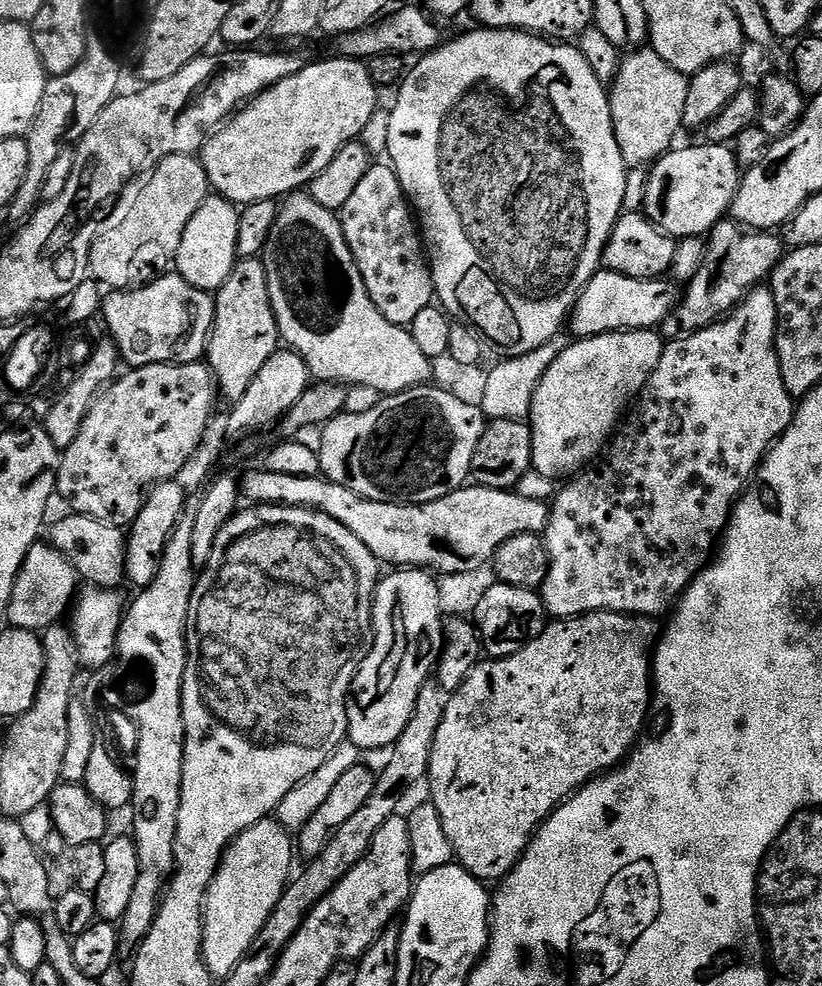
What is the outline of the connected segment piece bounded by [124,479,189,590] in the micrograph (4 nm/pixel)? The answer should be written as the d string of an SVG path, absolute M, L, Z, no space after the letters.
M175 479L157 484L144 497L142 510L127 529L124 545L124 574L127 583L129 585L132 583L136 590L148 588L150 582L158 574L158 566L162 562L166 542L170 538L178 518L184 513L186 505L189 503L188 496L184 493L184 488L180 483L179 479Z

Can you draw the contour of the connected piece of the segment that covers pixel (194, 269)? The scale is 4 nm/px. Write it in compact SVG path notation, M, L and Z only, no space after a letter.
M209 195L207 200L198 206L194 218L186 225L182 234L182 246L178 246L178 254L174 261L175 271L190 286L201 288L209 294L215 293L230 278L230 270L238 259L238 222L240 214L237 205L231 204L222 196Z

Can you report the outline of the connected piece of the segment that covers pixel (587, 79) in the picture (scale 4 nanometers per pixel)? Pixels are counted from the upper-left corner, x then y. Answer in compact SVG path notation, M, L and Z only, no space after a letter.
M483 26L475 29L477 32L468 32L465 36L460 36L457 40L441 43L439 48L435 48L433 52L421 55L415 61L416 64L407 69L406 75L398 85L398 91L395 93L396 105L390 108L389 116L389 140L387 159L390 161L390 166L396 172L396 176L400 180L400 185L403 186L405 192L410 197L410 203L418 213L418 227L422 233L424 247L429 265L432 269L432 287L434 289L435 299L438 301L439 307L443 308L448 313L449 317L460 318L460 315L465 312L468 315L467 323L485 341L493 340L500 348L505 348L508 351L509 357L521 356L522 354L530 354L534 350L538 350L538 346L548 344L554 339L557 339L561 334L560 327L565 327L566 321L569 319L570 313L576 307L576 300L583 292L584 288L597 272L601 271L602 261L604 259L604 247L610 238L610 234L614 230L616 220L625 211L626 205L626 190L630 187L628 180L629 165L624 163L622 150L619 149L618 141L615 137L614 126L612 125L611 106L609 104L609 93L606 91L605 81L599 80L594 74L594 70L590 70L590 62L586 62L586 58L580 53L579 47L573 46L568 42L553 42L545 40L539 34L531 32L514 32L511 28L485 28Z

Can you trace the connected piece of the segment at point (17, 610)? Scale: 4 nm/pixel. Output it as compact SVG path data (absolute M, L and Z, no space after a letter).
M36 543L26 554L12 587L12 597L8 599L7 623L11 627L25 628L37 634L43 633L51 624L61 623L60 615L69 611L77 595L76 584L78 577L68 559L51 543Z

